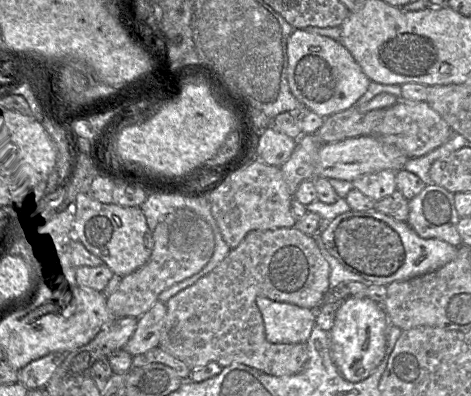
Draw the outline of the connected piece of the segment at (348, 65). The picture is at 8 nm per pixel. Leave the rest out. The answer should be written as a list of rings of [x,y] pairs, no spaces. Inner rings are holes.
[[[295,29],[287,41],[287,80],[291,93],[304,109],[322,118],[351,108],[367,91],[370,80],[351,53],[329,37]]]

